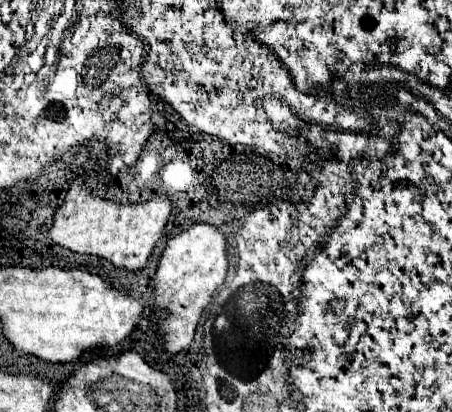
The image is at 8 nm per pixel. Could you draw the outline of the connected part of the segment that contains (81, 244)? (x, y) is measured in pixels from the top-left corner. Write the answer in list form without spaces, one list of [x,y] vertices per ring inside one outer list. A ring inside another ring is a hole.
[[[76,180],[68,190],[62,206],[54,214],[54,222],[48,234],[56,246],[62,246],[66,250],[108,258],[116,268],[142,270],[154,244],[162,236],[168,216],[170,200],[164,194],[142,204],[126,206],[94,196],[84,184]]]

